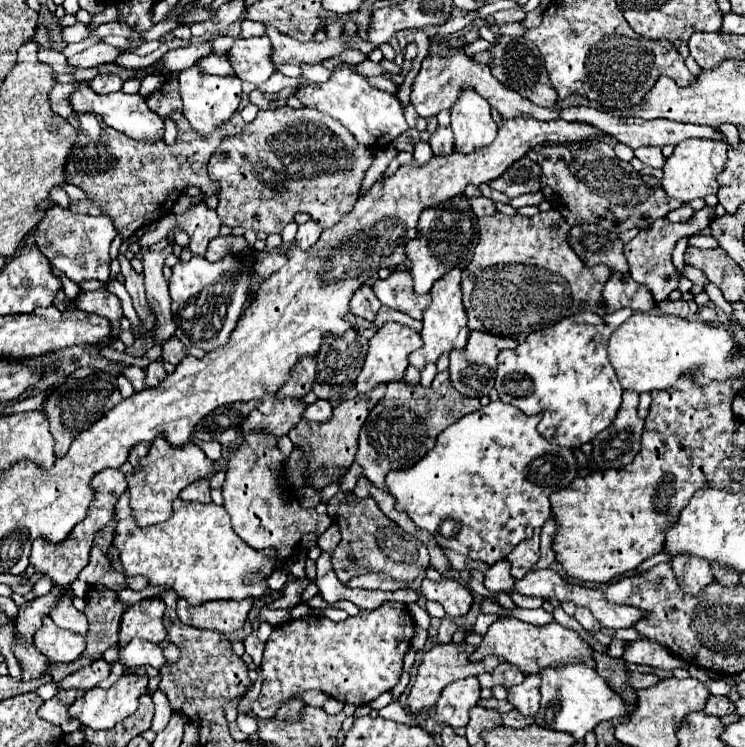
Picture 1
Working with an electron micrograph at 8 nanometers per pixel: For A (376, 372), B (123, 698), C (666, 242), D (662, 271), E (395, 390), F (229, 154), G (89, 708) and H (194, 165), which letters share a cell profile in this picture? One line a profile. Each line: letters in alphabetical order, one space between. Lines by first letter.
A
B G
C D
E
F
H

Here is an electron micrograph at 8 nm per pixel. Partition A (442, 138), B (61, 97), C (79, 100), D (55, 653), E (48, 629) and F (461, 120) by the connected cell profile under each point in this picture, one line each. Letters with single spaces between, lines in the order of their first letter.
A
B
C
D E
F

